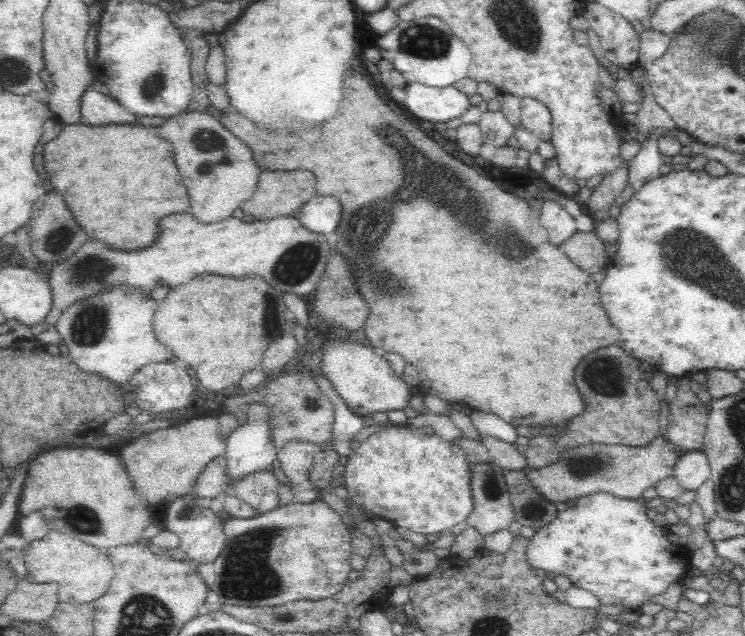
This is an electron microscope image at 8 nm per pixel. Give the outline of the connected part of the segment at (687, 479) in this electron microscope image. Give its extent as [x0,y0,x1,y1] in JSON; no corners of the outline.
[673,450,710,490]

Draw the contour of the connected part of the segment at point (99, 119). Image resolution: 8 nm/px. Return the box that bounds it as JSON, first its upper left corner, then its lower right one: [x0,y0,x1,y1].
[80,88,139,125]

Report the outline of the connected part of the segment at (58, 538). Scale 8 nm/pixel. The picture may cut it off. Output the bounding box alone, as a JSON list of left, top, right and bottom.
[25,530,114,604]

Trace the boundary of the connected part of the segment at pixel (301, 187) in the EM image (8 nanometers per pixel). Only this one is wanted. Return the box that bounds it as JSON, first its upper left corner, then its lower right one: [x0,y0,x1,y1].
[239,169,317,220]

